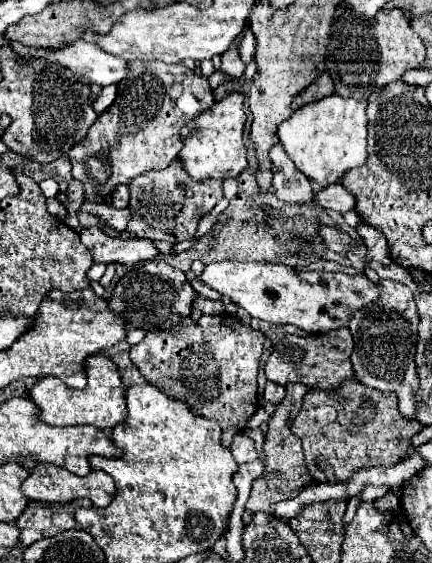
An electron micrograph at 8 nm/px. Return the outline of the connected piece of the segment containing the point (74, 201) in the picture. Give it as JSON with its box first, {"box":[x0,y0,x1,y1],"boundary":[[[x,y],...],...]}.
{"box":[67,179,85,231],"boundary":[[[71,179],[69,181],[69,187],[67,187],[67,195],[69,195],[69,205],[67,205],[67,225],[73,225],[73,229],[75,231],[79,231],[81,229],[81,225],[79,225],[79,221],[77,221],[77,217],[75,217],[75,211],[79,211],[79,207],[81,207],[81,203],[83,203],[83,199],[85,199],[85,191],[83,191],[83,183],[81,181],[77,181],[77,179]]]}

